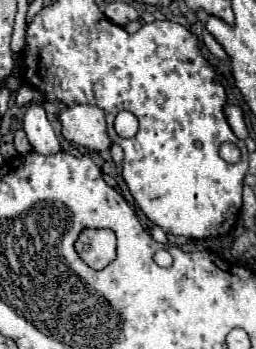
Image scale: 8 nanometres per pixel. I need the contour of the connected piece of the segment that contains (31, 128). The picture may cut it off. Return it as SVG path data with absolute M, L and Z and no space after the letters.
M31 103L25 119L23 119L23 129L27 133L29 143L33 145L33 149L41 155L53 155L61 151L61 145L57 141L57 137L53 135L53 127L47 121L47 113L43 109L43 105L39 103Z

